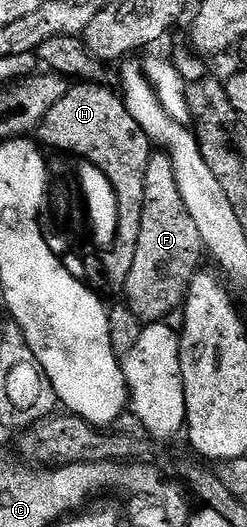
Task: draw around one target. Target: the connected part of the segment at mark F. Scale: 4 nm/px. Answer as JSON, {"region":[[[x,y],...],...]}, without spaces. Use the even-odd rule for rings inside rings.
{"region":[[[157,151],[150,156],[145,176],[143,191],[143,219],[139,227],[139,243],[135,247],[135,263],[131,263],[131,275],[127,275],[127,283],[123,286],[124,300],[134,315],[143,323],[157,323],[168,313],[182,308],[185,296],[189,293],[191,279],[202,268],[201,253],[206,252],[199,235],[199,227],[191,215],[187,215],[187,207],[183,207],[183,195],[179,195],[179,183],[175,183],[175,167],[171,167],[171,159],[164,151]]]}

